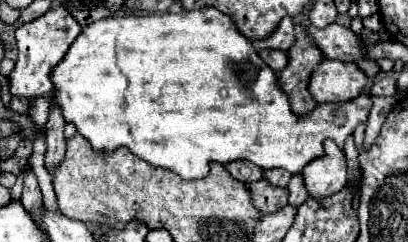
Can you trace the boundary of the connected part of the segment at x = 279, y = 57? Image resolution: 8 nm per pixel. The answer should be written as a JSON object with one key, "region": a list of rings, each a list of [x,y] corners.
{"region":[[[260,50],[260,56],[276,72],[282,72],[282,68],[288,64],[288,52],[284,50]]]}

